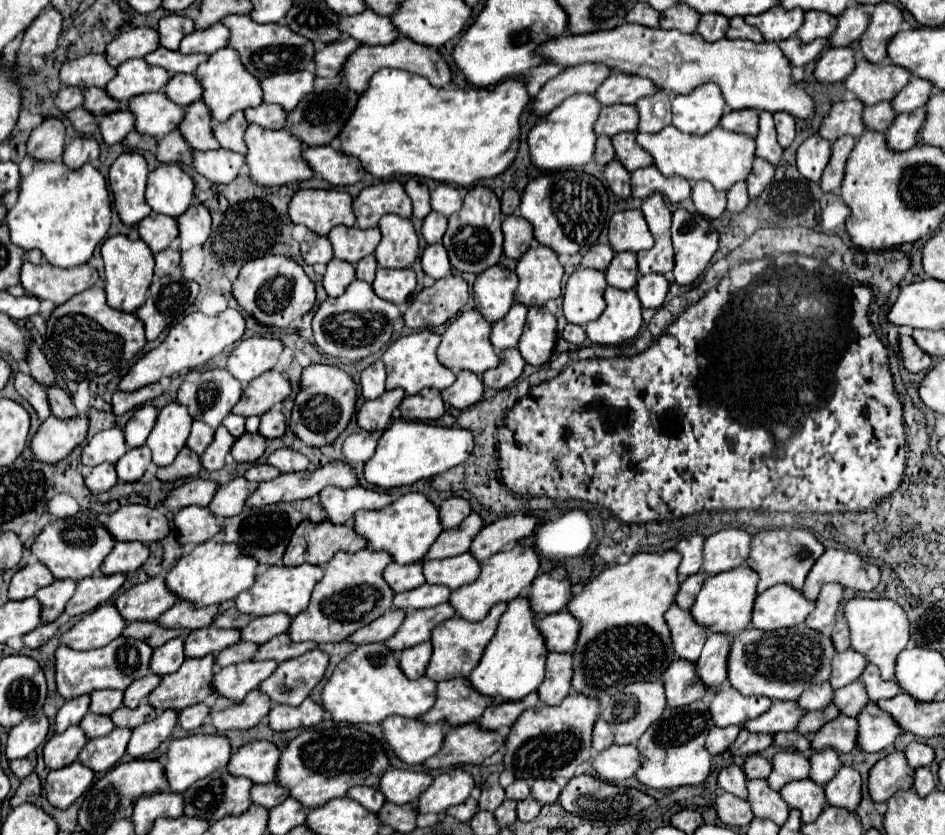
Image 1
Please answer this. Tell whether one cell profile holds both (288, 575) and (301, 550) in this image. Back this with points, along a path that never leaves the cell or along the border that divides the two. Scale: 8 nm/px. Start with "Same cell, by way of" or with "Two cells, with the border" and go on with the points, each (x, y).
Two cells, with the border (281, 564), (285, 566), (300, 566), (307, 563), (314, 564), (315, 566), (320, 566), (323, 568)

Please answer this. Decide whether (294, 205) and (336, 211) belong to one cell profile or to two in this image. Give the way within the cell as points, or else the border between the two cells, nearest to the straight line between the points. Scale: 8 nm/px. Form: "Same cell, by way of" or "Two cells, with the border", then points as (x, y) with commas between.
Same cell, by way of (315, 211)

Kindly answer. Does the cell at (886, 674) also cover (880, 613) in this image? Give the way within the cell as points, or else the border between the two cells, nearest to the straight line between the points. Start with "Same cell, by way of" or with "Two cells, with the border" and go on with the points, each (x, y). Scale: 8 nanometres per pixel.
Same cell, by way of (885, 644)

